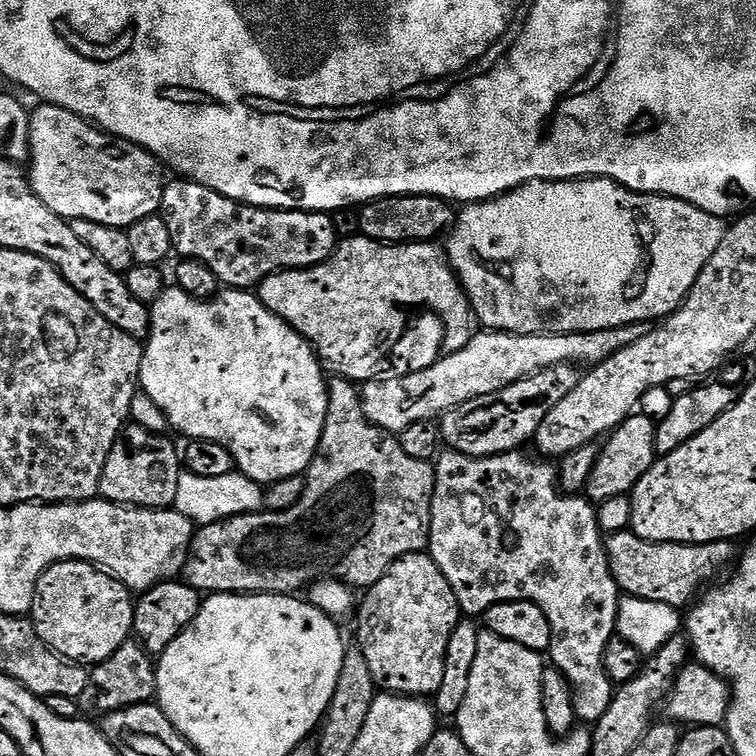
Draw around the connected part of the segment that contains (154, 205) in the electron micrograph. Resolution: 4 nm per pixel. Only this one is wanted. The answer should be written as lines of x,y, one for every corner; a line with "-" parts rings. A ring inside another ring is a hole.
41,103
39,107
33,107
28,117
28,147
32,164
30,183
34,194
38,194
54,214
69,222
89,220
126,230
134,222
159,213
166,176
160,173
161,161
151,152
129,140
121,140
119,136
109,136
97,125
57,104

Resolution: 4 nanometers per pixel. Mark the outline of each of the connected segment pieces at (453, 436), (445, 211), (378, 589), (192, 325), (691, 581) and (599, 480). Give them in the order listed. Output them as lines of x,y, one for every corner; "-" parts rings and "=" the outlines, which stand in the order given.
575,364
541,368
494,394
462,402
439,417
441,441
451,451
467,456
501,456
504,452
523,449
523,444
535,437
546,414
550,414
550,410
554,410
554,406
578,386
581,375
581,369
=
387,196
371,200
359,209
359,235
379,244
423,244
435,241
435,236
443,237
455,225
457,215
449,201
437,196
=
427,551
411,552
409,556
395,560
379,582
367,589
363,596
358,604
360,625
356,628
356,636
360,639
357,640
358,647
366,658
366,666
370,666
377,689
381,693
397,696
435,697
438,686
442,686
442,670
446,666
446,646
450,643
450,634
454,634
456,625
462,619
454,590
450,590
450,582
446,582
442,570
438,570
=
175,286
165,287
163,294
152,303
152,330
143,345
144,357
140,362
140,383
143,395
150,397
154,406
166,414
169,425
194,440
213,440
218,446
226,446
234,458
241,476
248,476
254,483
267,486
282,478
299,476
307,473
316,457
316,451
322,438
322,430
326,426
326,410
328,409
328,380
325,369
318,359
317,353
307,340
301,338
294,329
278,314
270,311
260,301
259,295
252,290
221,290
210,300
199,300
=
631,530
611,533
606,540
608,565
624,596
666,602
666,606
677,610
687,609
705,585
712,582
707,580
714,579
728,563
728,567
733,563
732,547
726,540
717,544
659,544
638,538
=
633,414
616,427
616,431
603,441
604,448
602,444
594,462
594,470
590,470
586,489
587,499
599,502
631,493
636,483
652,469
652,465
658,459
656,426
657,421
651,420
649,416

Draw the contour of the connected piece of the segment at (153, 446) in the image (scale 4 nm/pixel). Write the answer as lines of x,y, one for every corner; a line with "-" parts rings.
125,427
110,450
100,479
100,496
111,504
127,504
133,508
171,509
178,494
178,478
182,471
182,456
167,435

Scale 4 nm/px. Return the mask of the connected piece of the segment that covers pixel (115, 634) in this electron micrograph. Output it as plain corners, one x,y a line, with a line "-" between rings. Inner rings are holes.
61,560
38,578
30,619
38,630
38,638
42,638
42,642
46,642
46,646
53,648
59,656
77,664
95,666
108,660
110,654
117,652
123,644
129,643
135,613
133,593
112,573
89,564
87,560

